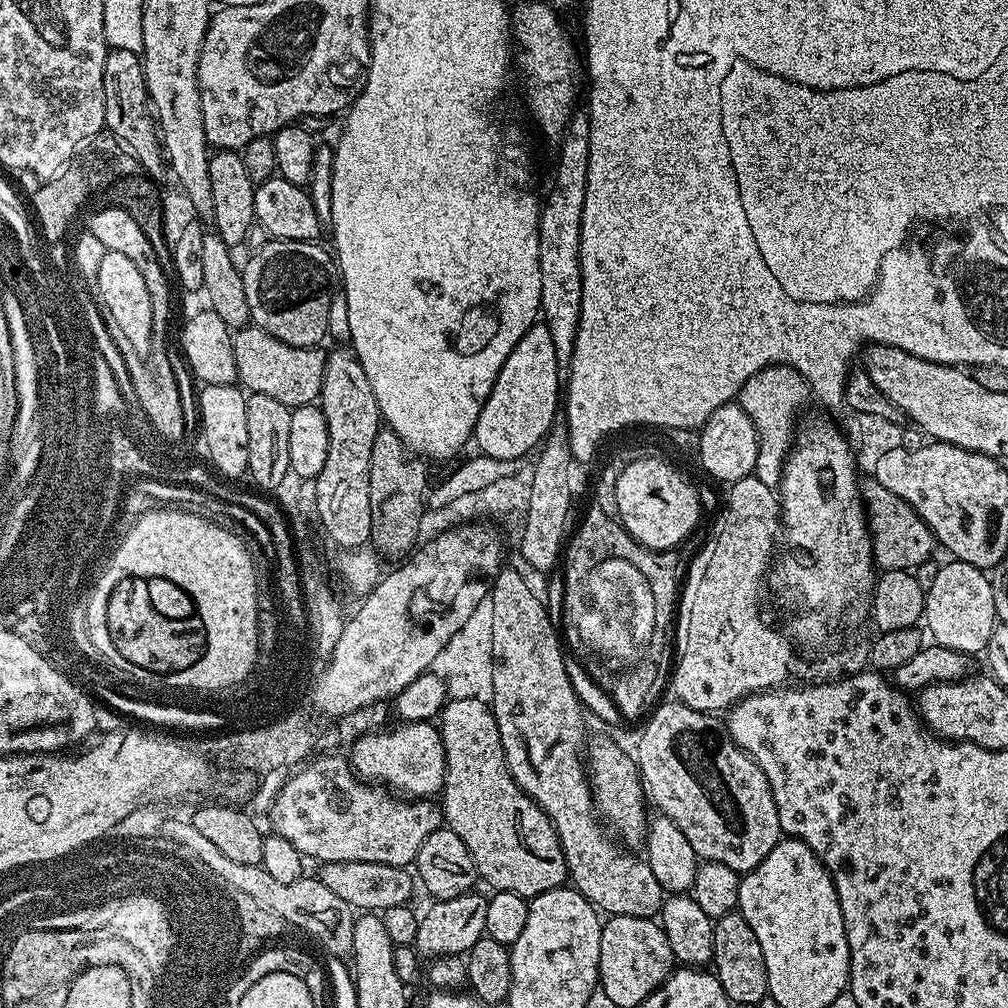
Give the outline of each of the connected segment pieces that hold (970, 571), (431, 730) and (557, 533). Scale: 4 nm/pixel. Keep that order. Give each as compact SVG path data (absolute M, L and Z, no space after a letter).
M955 558L947 562L949 564L944 564L937 570L932 585L927 585L923 623L928 623L928 632L935 643L959 652L983 653L998 622L989 573Z
M426 720L404 722L393 732L368 732L352 744L350 763L353 773L359 779L373 785L383 786L404 798L432 798L444 786L444 771L448 763L444 757L444 747L440 741L440 729L435 723Z
M557 409L551 430L546 435L538 460L534 462L534 481L530 497L530 506L522 521L520 530L520 552L523 558L537 573L546 574L559 561L562 545L565 539L564 526L570 514L574 494L567 481L568 465L573 462L569 450L569 423L566 422L566 412Z

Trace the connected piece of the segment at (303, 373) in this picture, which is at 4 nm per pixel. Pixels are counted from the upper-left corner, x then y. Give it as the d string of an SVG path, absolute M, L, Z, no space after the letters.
M245 326L239 329L233 335L232 345L234 346L237 381L249 393L266 394L269 398L274 398L291 409L301 408L304 404L316 404L319 401L322 378L326 374L328 361L323 347L290 346L274 338L266 330L255 326Z

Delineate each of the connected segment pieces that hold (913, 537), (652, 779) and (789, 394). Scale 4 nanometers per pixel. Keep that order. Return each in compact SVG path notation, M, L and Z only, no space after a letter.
M865 479L862 484L862 507L868 521L868 532L872 535L872 559L877 569L889 572L890 570L916 570L919 564L924 564L931 554L932 548L937 547L936 537L932 535L930 526L922 522L922 518L898 494L890 494L886 486L876 483L875 479Z
M679 702L671 703L672 704L661 703L659 707L643 721L642 727L644 727L644 729L640 732L640 741L636 744L636 752L634 751L636 767L640 769L640 778L647 799L651 801L651 803L652 800L656 803L655 811L657 813L671 818L674 826L678 826L678 830L682 830L682 834L686 834L686 842L690 842L690 846L694 846L694 854L701 861L722 862L722 866L730 866L730 870L741 874L754 870L758 866L758 862L762 862L762 858L766 858L766 854L770 854L770 850L774 850L774 846L782 839L780 823L778 822L778 806L774 806L774 794L770 790L770 782L766 782L766 774L762 774L760 767L728 737L727 727L725 727L721 721L719 724L719 722L716 721L719 719L717 719L715 715L699 712Z
M772 364L758 374L751 375L739 391L736 402L742 406L750 422L754 423L758 436L758 451L753 475L772 489L780 484L784 459L796 433L796 418L800 408L811 399L811 388L793 367L785 364Z

